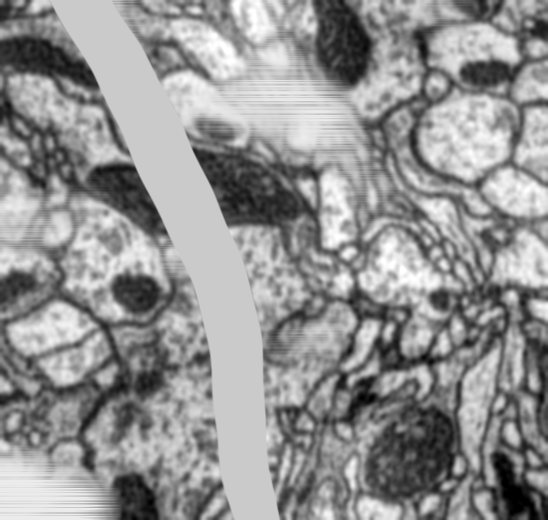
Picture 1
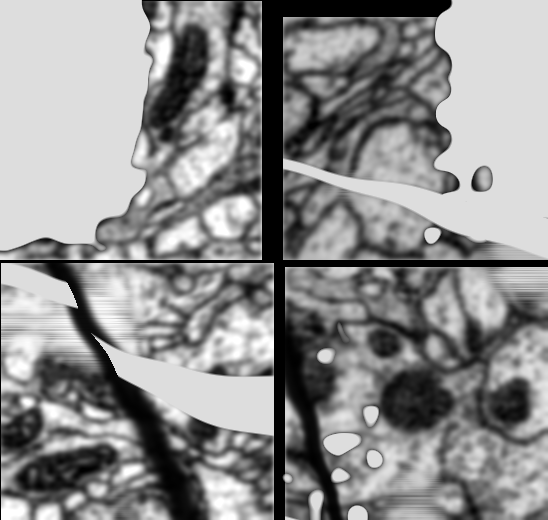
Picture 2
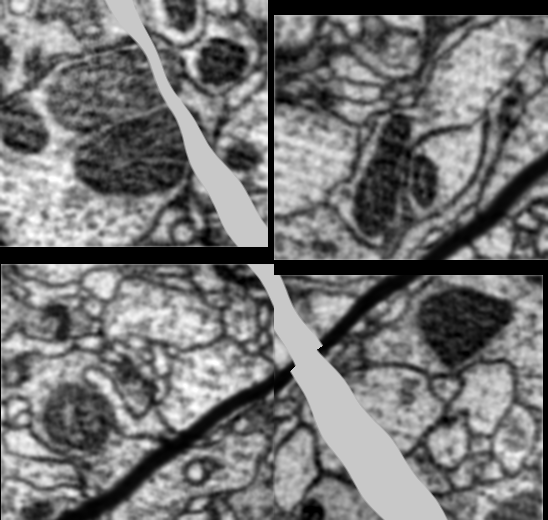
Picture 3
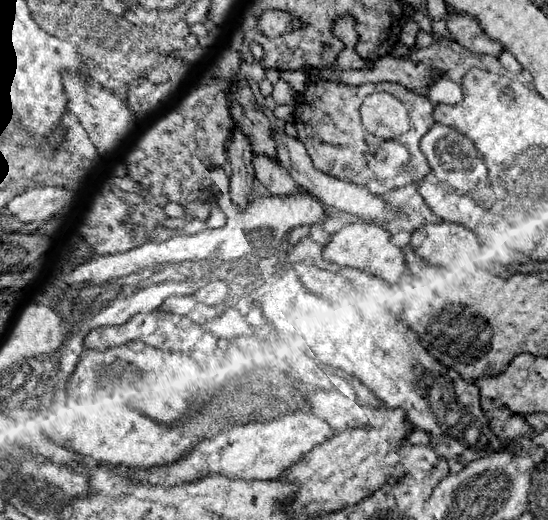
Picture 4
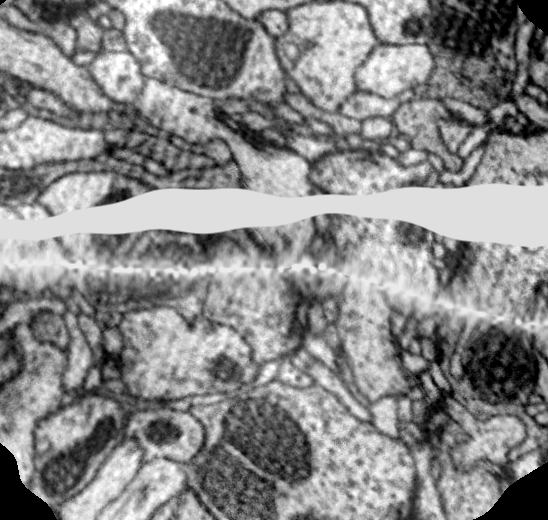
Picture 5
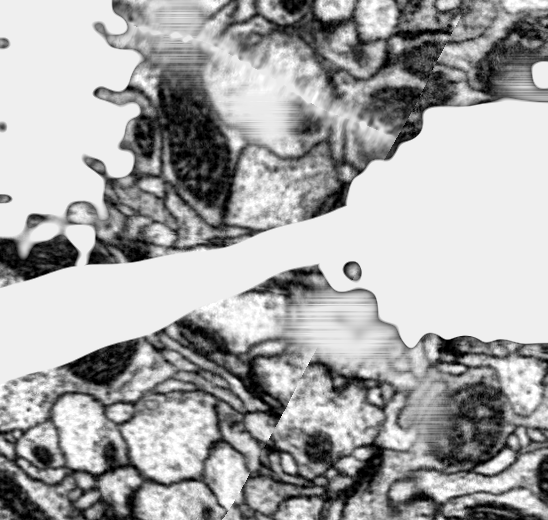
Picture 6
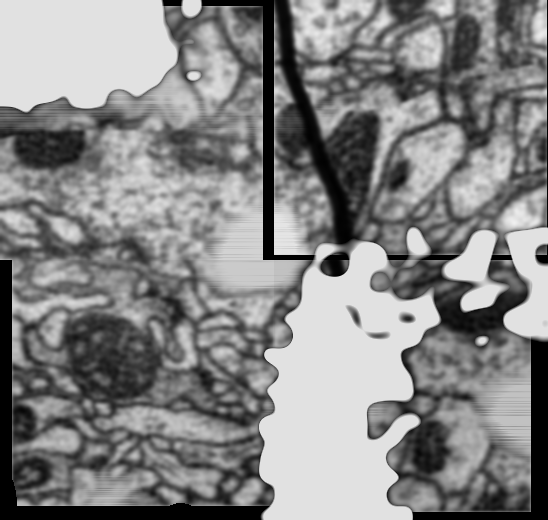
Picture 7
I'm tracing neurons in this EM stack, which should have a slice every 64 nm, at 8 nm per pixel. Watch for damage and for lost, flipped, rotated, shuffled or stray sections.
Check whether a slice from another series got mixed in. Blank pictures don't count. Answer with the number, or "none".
4

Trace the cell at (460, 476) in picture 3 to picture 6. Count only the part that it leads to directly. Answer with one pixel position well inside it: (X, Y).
(91, 497)

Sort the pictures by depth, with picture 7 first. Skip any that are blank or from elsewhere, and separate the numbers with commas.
7, 1, 2, 6, 5, 3

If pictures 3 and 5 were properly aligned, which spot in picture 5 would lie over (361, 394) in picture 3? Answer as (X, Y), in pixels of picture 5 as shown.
(332, 84)

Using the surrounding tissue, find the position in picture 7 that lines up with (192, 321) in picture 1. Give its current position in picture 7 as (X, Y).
(248, 200)

